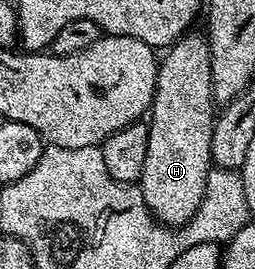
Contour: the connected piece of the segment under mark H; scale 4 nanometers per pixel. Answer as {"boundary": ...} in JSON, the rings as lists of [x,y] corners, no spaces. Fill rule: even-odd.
{"boundary":[[[188,32],[162,55],[159,75],[155,81],[155,99],[149,111],[149,156],[145,156],[145,172],[141,172],[138,187],[143,191],[145,204],[151,214],[163,225],[172,228],[184,226],[203,202],[207,187],[207,173],[212,170],[211,141],[217,117],[217,103],[213,96],[211,79],[211,48],[202,33]]]}

